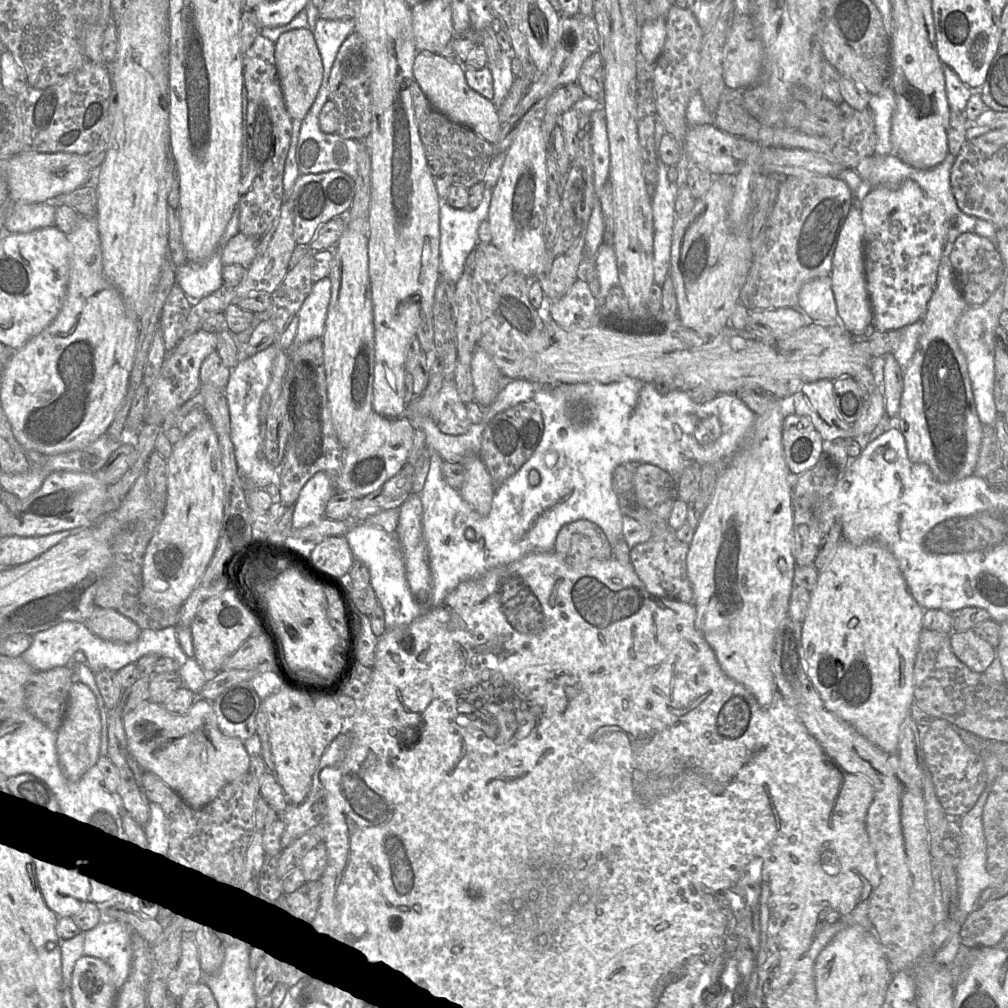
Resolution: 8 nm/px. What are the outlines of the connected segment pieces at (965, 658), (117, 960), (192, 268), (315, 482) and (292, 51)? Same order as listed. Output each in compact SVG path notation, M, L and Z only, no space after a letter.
M973 630L953 631L950 643L956 657L974 672L984 672L996 657L996 649Z
M99 924L84 933L82 957L104 961L117 992L126 982L132 962L129 933L120 924Z
M216 251L203 262L187 262L181 266L176 270L176 283L187 297L201 300L224 284L223 266L220 251Z
M323 471L314 474L303 486L294 504L293 529L300 529L322 519L326 504L336 490L333 480Z
M309 28L282 33L274 44L275 62L286 109L291 119L303 120L313 105L323 77L323 64L314 34Z

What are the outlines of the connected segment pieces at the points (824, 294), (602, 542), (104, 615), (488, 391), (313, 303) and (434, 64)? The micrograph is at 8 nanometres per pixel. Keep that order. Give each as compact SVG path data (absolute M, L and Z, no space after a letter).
M830 276L811 280L802 286L798 295L798 309L809 322L826 325L839 323Z
M585 519L564 525L558 532L553 551L571 566L613 557L612 547L603 530Z
M96 607L85 624L96 636L119 643L135 641L141 631L131 619L110 608Z
M479 346L473 353L470 368L474 386L474 401L487 407L509 379L503 378L489 354Z
M329 277L322 278L313 284L309 295L296 314L299 321L292 346L299 346L323 336L330 297L331 282Z
M417 52L414 64L414 79L428 98L431 105L451 121L466 126L490 143L499 139L501 122L498 111L491 100L472 90L465 78L464 63L455 57L446 57L436 52Z

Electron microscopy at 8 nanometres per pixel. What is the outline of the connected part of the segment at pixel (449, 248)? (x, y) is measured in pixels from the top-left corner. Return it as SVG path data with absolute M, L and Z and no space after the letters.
M496 153L486 171L483 179L484 192L481 203L474 209L455 209L445 201L441 202L439 212L440 227L440 278L456 283L464 272L464 264L468 254L479 242L478 228L480 224L487 220L489 206L494 188L501 174L502 165L506 153Z

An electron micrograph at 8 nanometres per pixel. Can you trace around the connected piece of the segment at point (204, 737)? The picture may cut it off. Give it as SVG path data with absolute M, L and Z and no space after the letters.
M197 698L185 715L174 715L163 705L146 701L123 716L128 748L143 771L156 774L194 809L202 809L213 801L219 792L249 771L250 756L244 742L224 735L217 726L212 702Z

